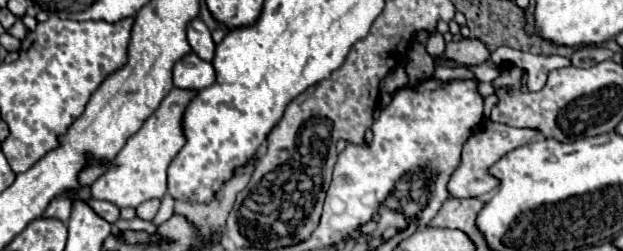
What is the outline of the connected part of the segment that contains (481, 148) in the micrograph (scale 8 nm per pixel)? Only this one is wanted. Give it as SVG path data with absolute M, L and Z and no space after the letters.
M492 120L484 122L484 126L478 128L476 132L472 132L468 142L464 144L460 166L456 166L456 170L452 172L452 178L448 180L448 194L450 194L450 198L482 198L484 194L492 192L498 186L498 180L488 174L488 168L494 162L498 162L506 152L532 142L536 136L538 136L536 130L510 128L510 126L496 124Z

